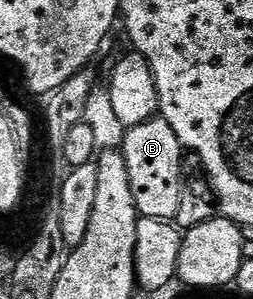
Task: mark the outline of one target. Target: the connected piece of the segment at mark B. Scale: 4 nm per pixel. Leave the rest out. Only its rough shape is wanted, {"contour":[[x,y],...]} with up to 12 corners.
{"contour":[[161,119],[125,130],[120,151],[139,214],[174,221],[182,153]]}

